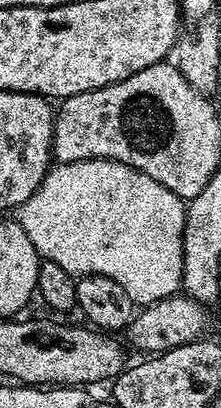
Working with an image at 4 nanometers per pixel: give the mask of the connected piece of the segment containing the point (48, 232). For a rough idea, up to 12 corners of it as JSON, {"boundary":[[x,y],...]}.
{"boundary":[[117,160],[49,167],[18,219],[41,258],[181,291],[185,201]]}

